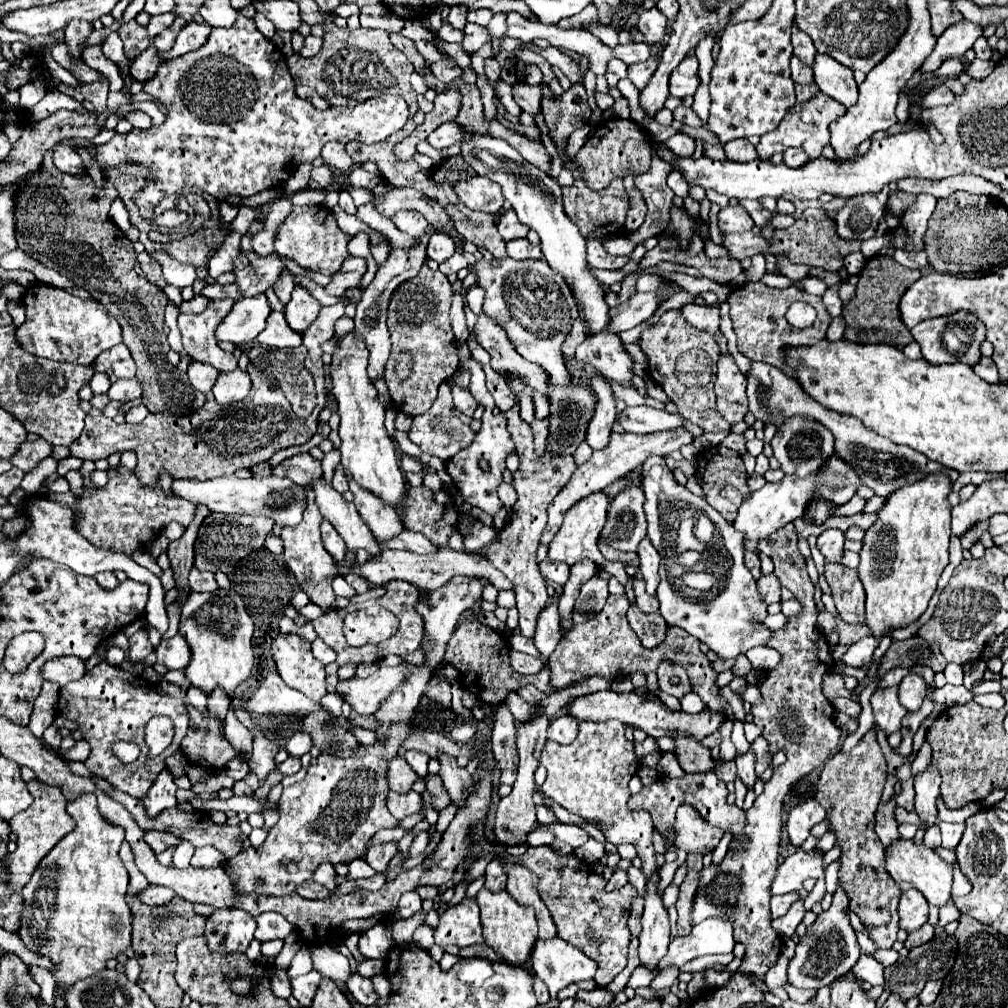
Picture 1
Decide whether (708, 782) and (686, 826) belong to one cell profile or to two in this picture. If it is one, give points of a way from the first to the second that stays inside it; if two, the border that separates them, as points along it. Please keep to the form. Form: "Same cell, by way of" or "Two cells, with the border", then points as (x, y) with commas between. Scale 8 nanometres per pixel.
Two cells, with the border (674, 844), (676, 841), (676, 812), (682, 804), (693, 807), (710, 826), (724, 832)

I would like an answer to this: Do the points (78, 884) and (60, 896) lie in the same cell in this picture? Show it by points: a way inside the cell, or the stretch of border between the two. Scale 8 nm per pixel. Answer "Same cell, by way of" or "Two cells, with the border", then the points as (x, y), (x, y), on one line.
Same cell, by way of (72, 895)

